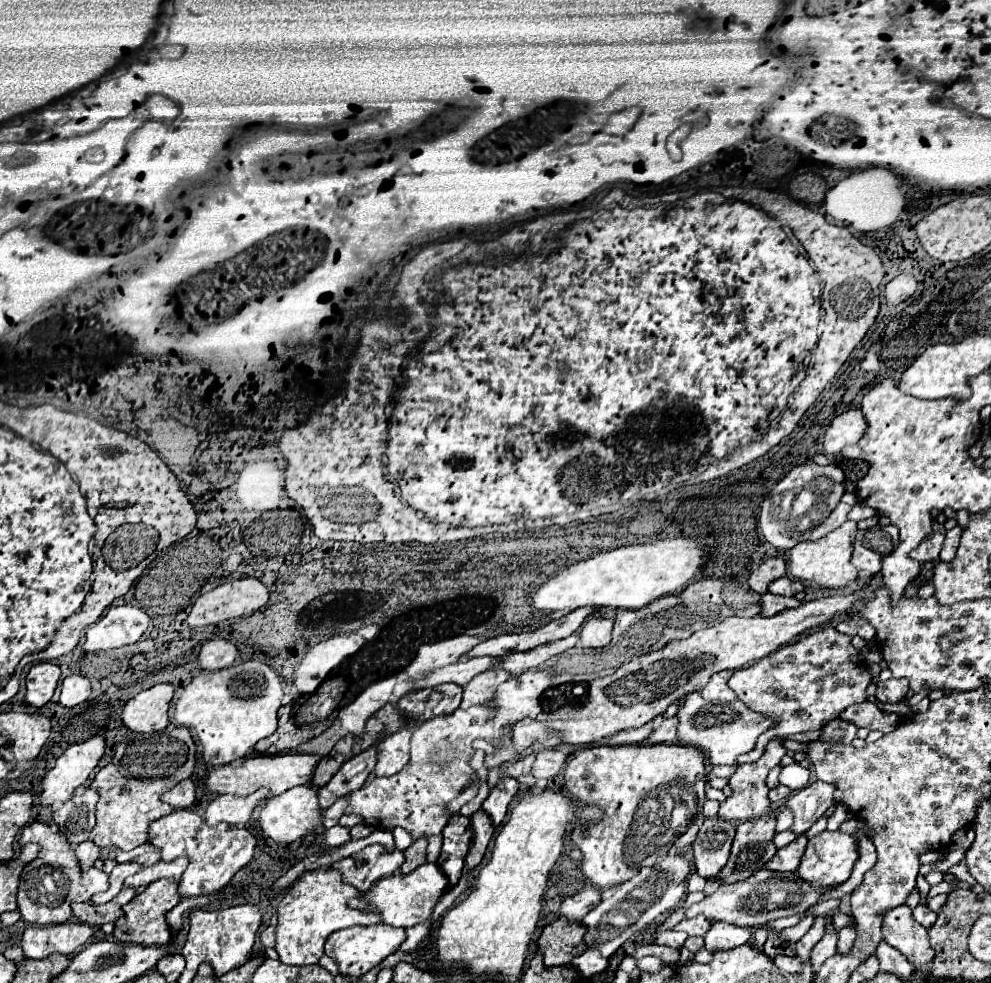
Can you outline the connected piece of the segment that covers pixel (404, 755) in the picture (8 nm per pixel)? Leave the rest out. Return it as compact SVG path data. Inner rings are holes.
M399 729L397 733L387 735L379 747L375 775L395 775L409 763L409 741L411 729Z

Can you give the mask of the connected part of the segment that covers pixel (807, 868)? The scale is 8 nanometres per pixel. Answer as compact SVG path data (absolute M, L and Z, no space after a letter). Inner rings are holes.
M823 831L809 839L797 873L813 885L839 885L849 879L857 857L857 837L843 831Z

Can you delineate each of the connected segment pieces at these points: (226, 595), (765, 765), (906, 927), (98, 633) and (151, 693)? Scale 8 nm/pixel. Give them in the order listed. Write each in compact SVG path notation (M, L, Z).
M253 577L227 581L209 593L199 595L191 605L189 627L205 627L233 617L253 615L269 601L267 587Z
M777 737L773 741L769 741L765 753L761 755L759 761L755 763L735 763L735 773L729 777L729 787L733 791L731 797L727 797L721 807L719 807L719 817L721 819L727 819L727 821L747 821L747 819L753 819L753 817L761 817L763 813L769 813L771 809L771 801L767 797L769 793L769 787L765 783L767 779L767 773L779 765L779 761L787 755L787 749L785 749L785 739Z
M899 905L885 913L883 939L899 949L915 967L925 967L935 957L927 941L927 929L911 917L907 905Z
M133 605L109 607L109 611L85 633L85 651L105 651L139 641L149 625L149 615Z
M167 683L153 685L127 701L121 721L131 733L157 733L167 727L169 701L173 699L173 687Z

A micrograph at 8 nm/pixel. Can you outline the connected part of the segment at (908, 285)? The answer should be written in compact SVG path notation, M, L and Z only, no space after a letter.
M899 275L885 285L885 301L889 305L899 305L913 295L917 289L917 281L911 275Z

